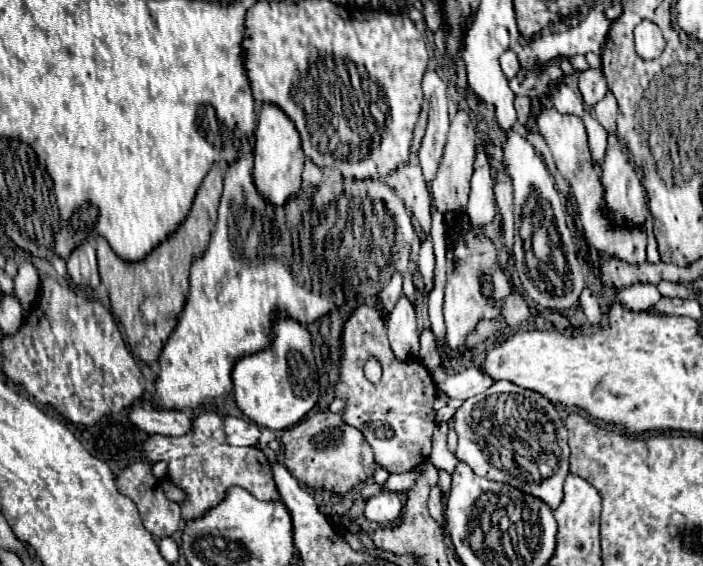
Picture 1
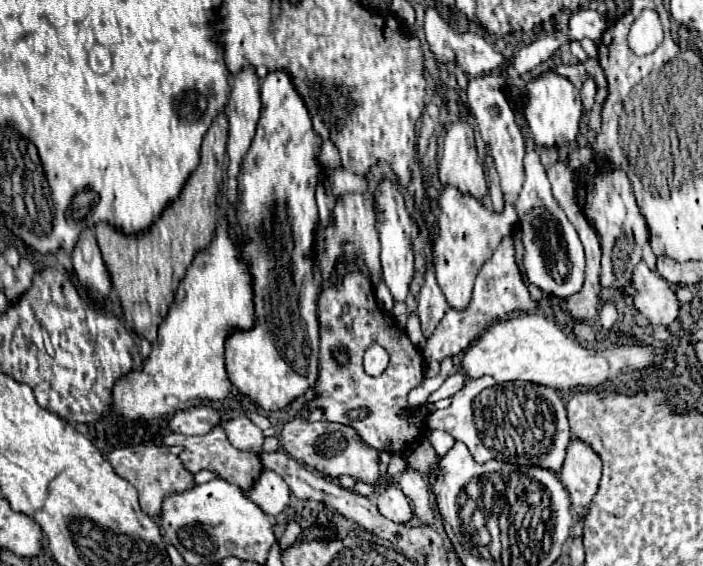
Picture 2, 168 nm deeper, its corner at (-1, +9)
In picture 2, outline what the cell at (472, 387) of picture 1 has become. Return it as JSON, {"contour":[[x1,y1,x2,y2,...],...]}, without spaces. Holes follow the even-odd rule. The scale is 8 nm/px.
{"contour":[[456,372,452,376,448,376,448,380,428,398,428,402,436,402,442,398,452,398,452,394,456,394,458,390,464,388,464,382,468,382,468,376,464,372]]}

